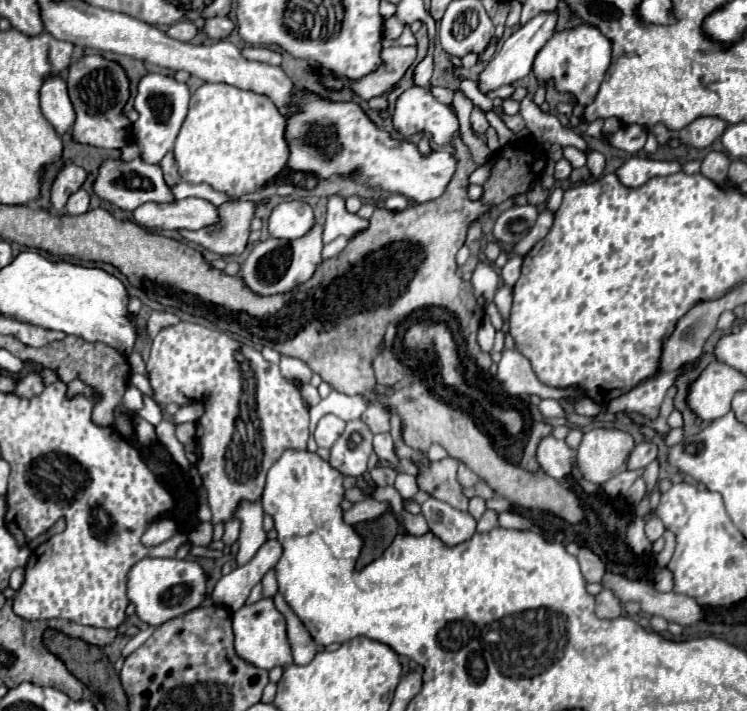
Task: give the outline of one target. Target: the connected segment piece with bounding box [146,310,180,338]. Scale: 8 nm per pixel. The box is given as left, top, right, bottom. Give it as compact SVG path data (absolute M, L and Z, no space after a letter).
M156 310L156 312L152 312L150 314L150 318L148 318L148 334L150 334L150 338L154 338L162 328L168 328L168 326L174 326L174 324L178 324L180 322L180 318L176 316L176 314L172 314L172 312L166 312L166 310Z

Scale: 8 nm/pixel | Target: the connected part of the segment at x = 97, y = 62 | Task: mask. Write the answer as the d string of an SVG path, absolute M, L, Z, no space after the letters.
M82 56L78 62L70 64L66 82L68 82L68 94L72 100L72 106L76 110L76 120L74 120L74 126L70 128L72 140L80 142L80 144L98 146L98 148L124 148L126 134L130 128L130 120L122 114L122 106L128 100L128 78L124 74L124 70L116 62L106 60L102 56Z

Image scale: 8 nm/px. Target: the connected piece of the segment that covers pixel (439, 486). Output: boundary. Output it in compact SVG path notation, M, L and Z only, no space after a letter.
M446 456L444 460L438 462L422 462L422 460L412 460L412 464L418 468L418 488L434 496L436 500L448 502L450 506L458 510L468 510L468 498L456 478L458 472L458 460Z

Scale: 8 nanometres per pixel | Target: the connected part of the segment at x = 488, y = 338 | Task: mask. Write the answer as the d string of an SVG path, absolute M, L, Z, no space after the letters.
M484 320L484 324L478 330L478 344L480 344L480 348L484 352L492 352L492 346L494 346L494 326L488 320Z

